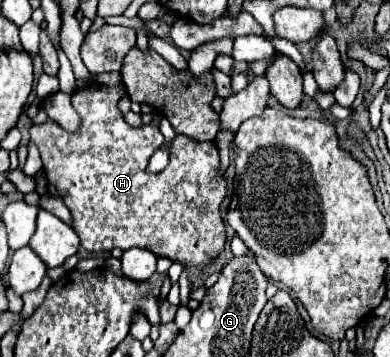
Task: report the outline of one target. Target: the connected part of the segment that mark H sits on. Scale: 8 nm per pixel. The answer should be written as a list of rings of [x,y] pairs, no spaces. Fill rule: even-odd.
[[[98,83],[76,89],[72,93],[72,107],[82,117],[82,123],[80,129],[74,133],[64,131],[60,125],[52,123],[52,119],[30,127],[32,143],[36,143],[42,155],[44,173],[48,163],[48,173],[46,173],[48,193],[54,197],[62,197],[62,201],[72,213],[74,219],[72,227],[78,233],[82,247],[88,251],[112,251],[114,247],[120,249],[144,247],[154,255],[204,267],[224,249],[226,241],[220,217],[220,203],[226,195],[226,183],[224,177],[218,175],[220,161],[218,161],[216,143],[212,141],[198,143],[186,135],[176,135],[168,167],[160,173],[146,173],[146,163],[150,155],[164,143],[164,137],[158,129],[160,113],[154,111],[154,121],[148,125],[130,127],[118,109],[118,99],[122,97],[120,89],[122,89],[120,85],[106,87]]]

